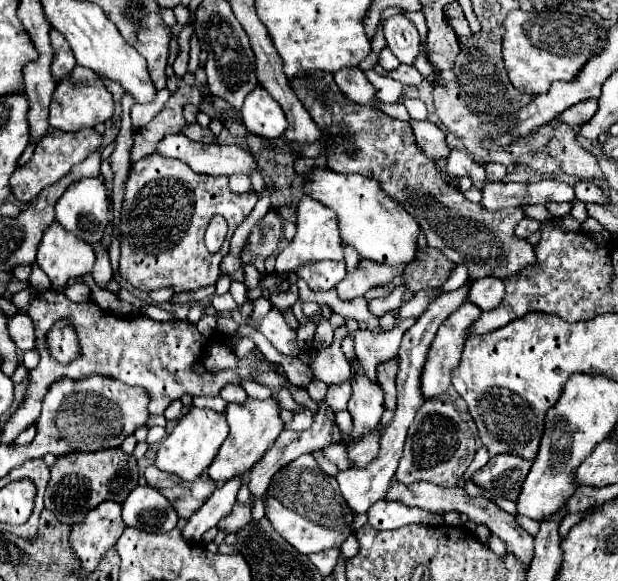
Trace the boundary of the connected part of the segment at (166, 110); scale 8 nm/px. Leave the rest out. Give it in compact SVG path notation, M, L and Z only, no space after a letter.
M180 83L178 93L166 101L166 105L162 107L162 111L146 127L140 127L136 131L134 145L130 149L130 167L138 159L154 153L156 147L158 147L158 143L166 135L182 133L182 129L188 125L186 119L184 119L184 115L182 115L184 105L188 103L188 93L190 93L190 85Z

